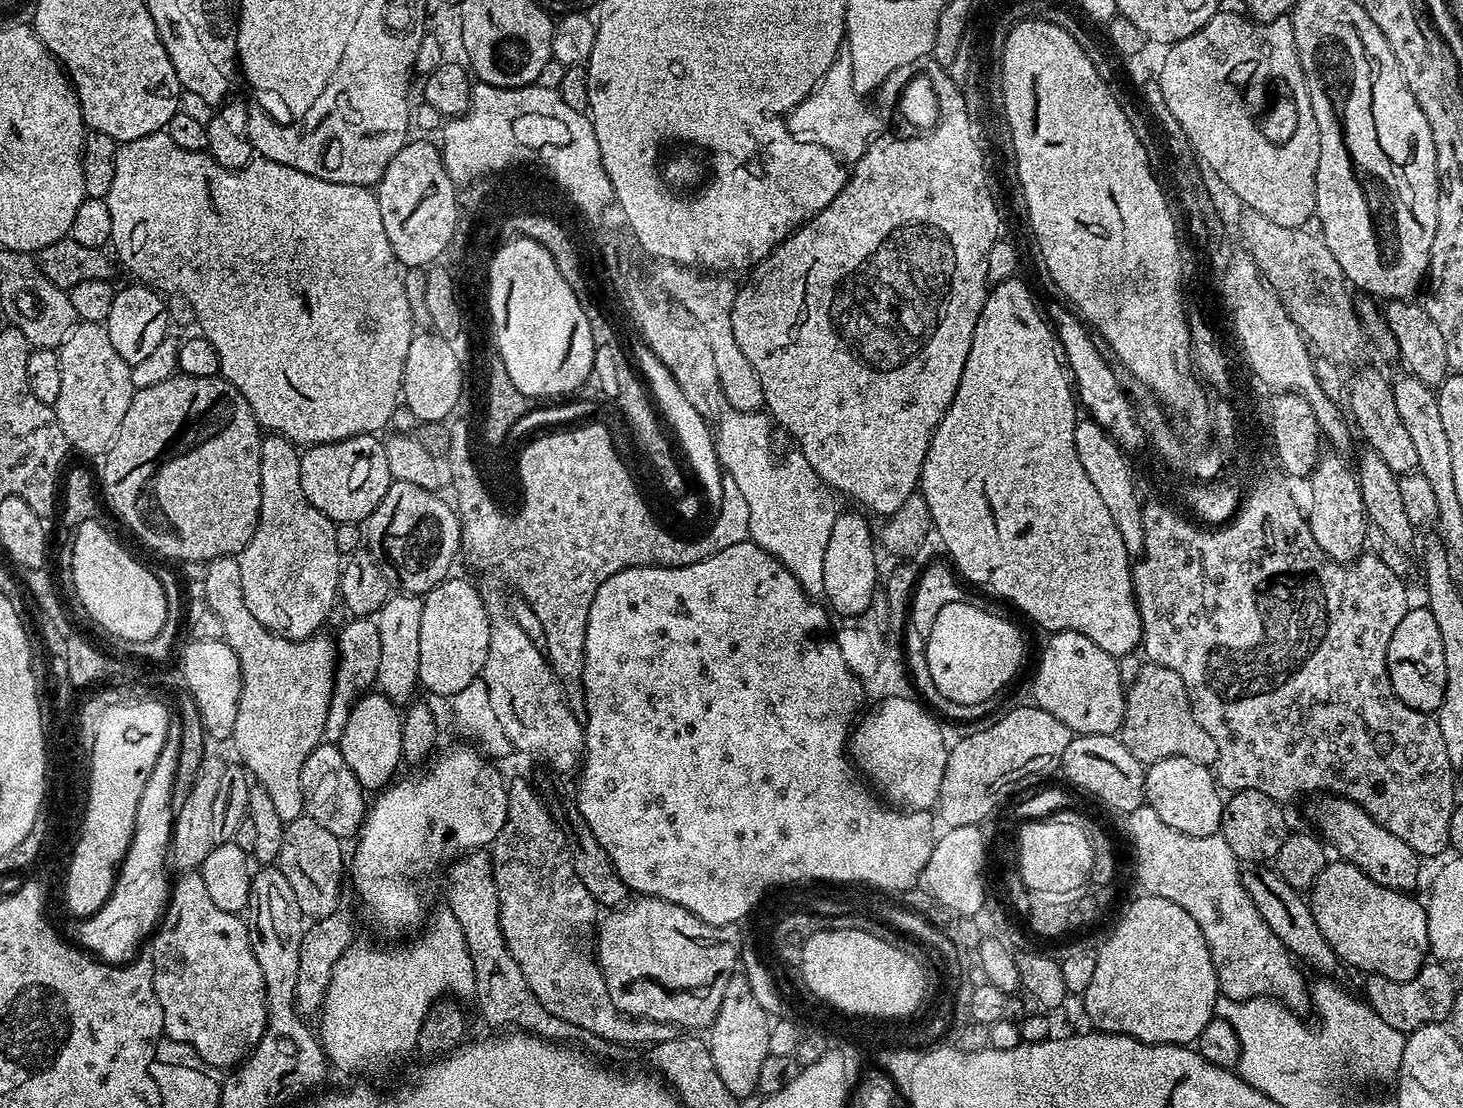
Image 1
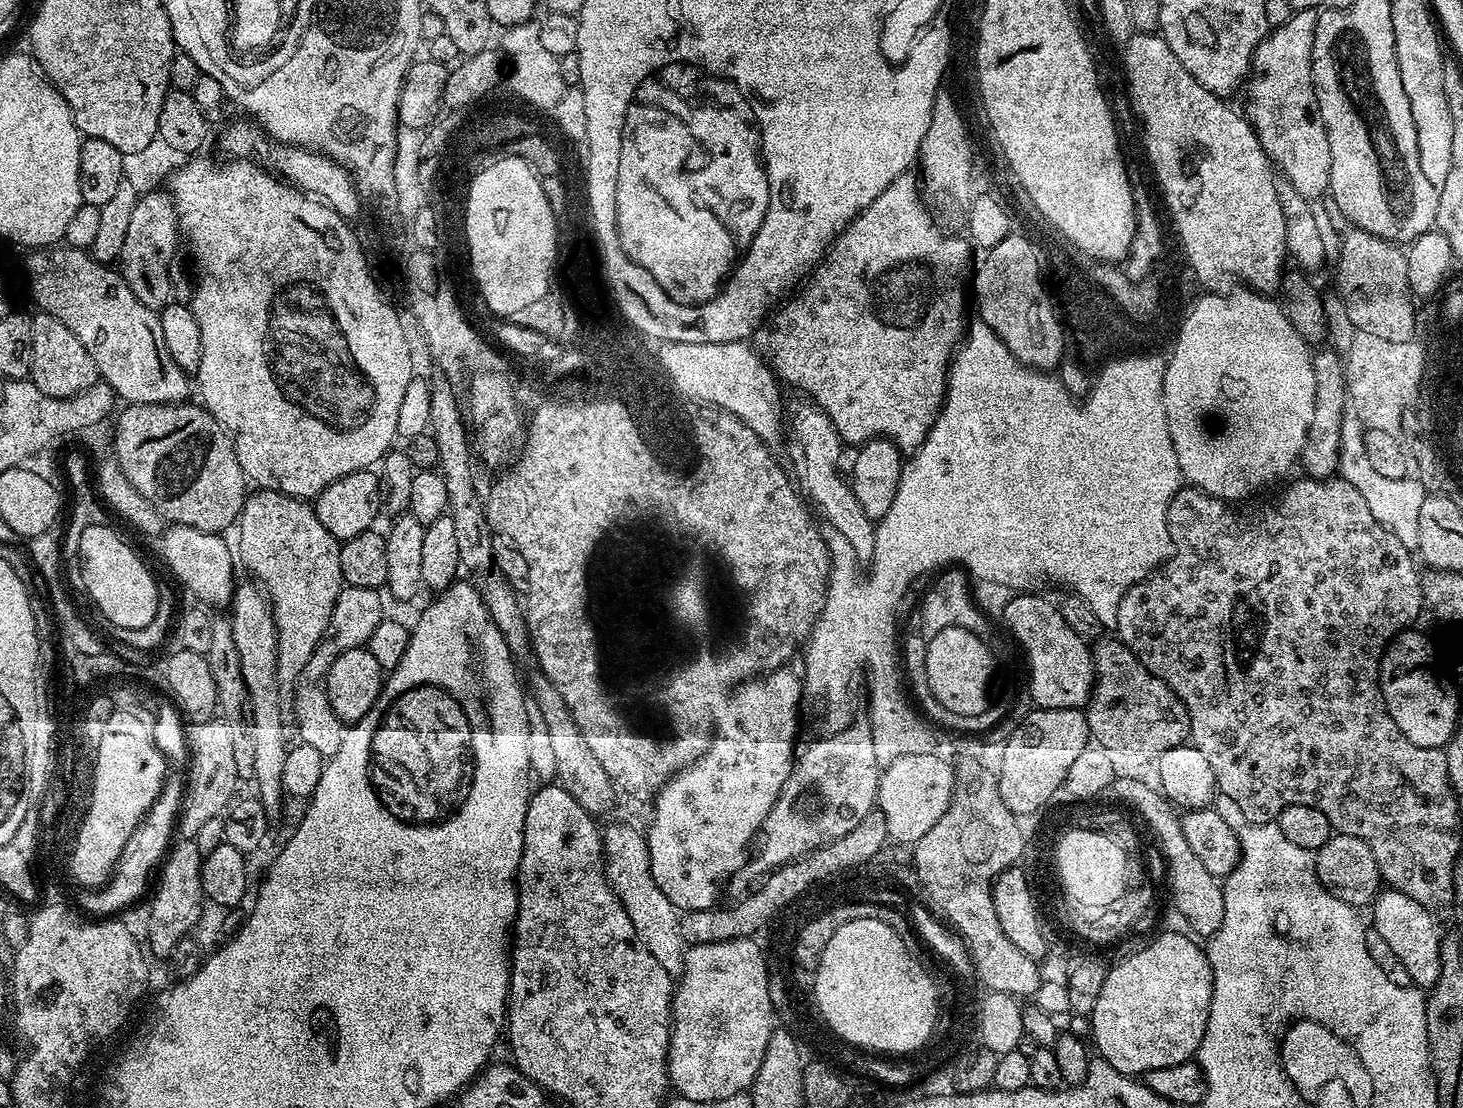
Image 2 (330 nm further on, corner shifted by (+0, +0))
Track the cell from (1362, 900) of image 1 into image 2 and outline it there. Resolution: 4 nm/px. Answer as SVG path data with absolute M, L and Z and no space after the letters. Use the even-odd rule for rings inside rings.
M1385 887L1377 892L1370 905L1372 911L1371 927L1378 934L1382 934L1386 946L1398 954L1398 962L1406 966L1413 985L1421 990L1430 990L1434 982L1438 982L1440 969L1440 942L1442 932L1436 929L1436 920L1429 909L1424 908L1414 898L1406 898L1406 894L1396 892L1390 887Z

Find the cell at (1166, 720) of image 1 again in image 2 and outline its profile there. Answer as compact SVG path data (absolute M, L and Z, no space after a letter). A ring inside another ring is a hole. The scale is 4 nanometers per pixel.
M1100 638L1091 645L1092 649L1092 695L1086 705L1089 737L1110 754L1121 752L1124 756L1141 756L1151 761L1166 750L1181 747L1189 739L1186 706L1174 694L1174 690L1162 678L1158 678L1135 654L1119 640Z

